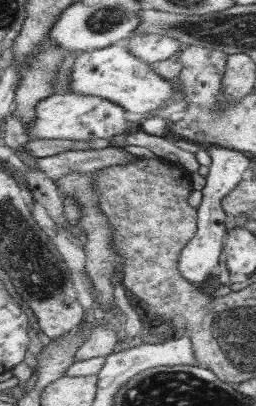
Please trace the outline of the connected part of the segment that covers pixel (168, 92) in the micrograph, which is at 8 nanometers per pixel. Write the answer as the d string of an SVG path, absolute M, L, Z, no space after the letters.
M116 44L96 51L85 51L75 60L72 72L71 94L98 96L122 105L130 113L144 118L149 112L160 108L178 92L177 84L166 81L153 66L136 57L123 44Z

